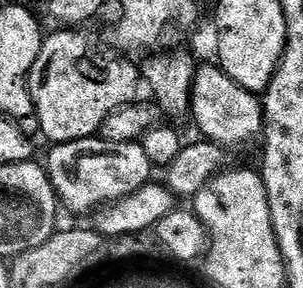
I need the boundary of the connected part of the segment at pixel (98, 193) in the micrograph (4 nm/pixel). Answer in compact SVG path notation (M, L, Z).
M74 143L55 145L51 150L50 174L58 194L58 202L67 206L75 215L83 215L94 207L106 208L123 198L125 193L136 190L135 167L127 155L79 155Z

